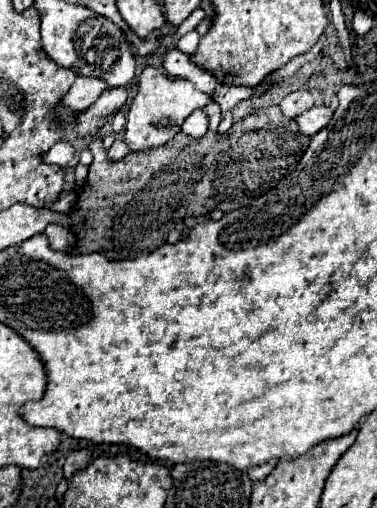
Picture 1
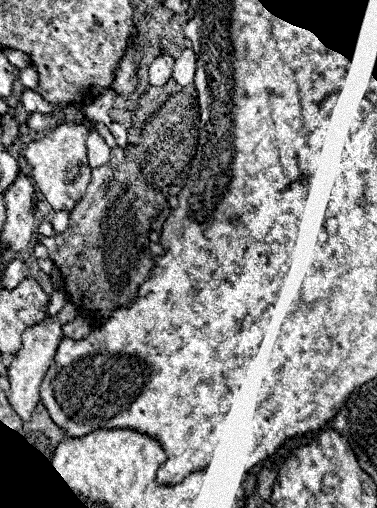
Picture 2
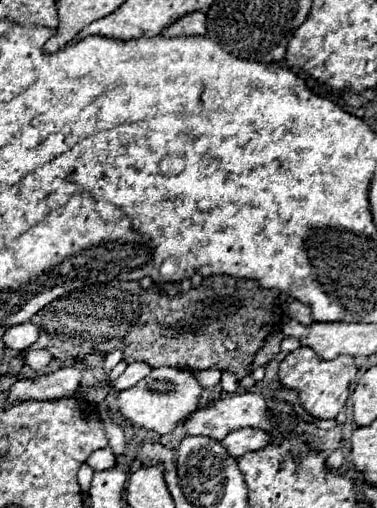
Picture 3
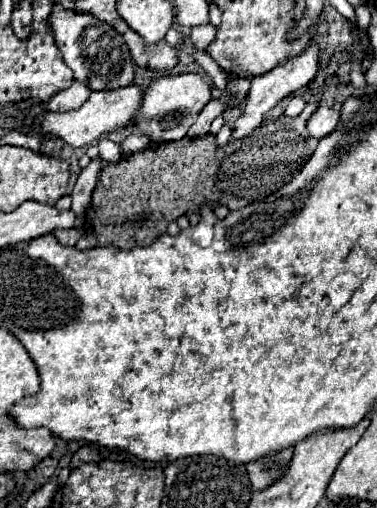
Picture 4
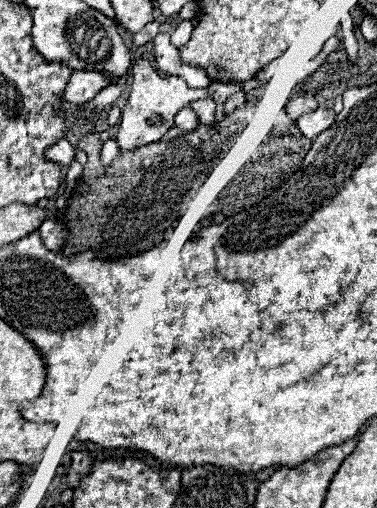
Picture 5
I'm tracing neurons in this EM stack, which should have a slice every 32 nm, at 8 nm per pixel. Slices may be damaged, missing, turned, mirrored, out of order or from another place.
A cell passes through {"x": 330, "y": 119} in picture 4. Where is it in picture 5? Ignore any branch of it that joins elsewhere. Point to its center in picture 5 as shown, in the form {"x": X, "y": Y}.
{"x": 312, "y": 124}

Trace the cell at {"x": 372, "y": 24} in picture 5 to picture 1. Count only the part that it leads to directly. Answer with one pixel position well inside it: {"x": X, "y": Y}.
{"x": 363, "y": 20}

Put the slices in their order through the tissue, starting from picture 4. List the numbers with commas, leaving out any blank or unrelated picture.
4, 3, 2, 1, 5

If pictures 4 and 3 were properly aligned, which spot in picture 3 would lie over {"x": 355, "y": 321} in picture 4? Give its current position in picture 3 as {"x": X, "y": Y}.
{"x": 54, "y": 135}

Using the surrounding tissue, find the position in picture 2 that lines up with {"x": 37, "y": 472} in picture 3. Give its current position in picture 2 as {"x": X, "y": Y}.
{"x": 47, "y": 18}

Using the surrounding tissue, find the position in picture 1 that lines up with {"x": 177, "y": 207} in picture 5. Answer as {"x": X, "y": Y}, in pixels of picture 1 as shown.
{"x": 181, "y": 210}

